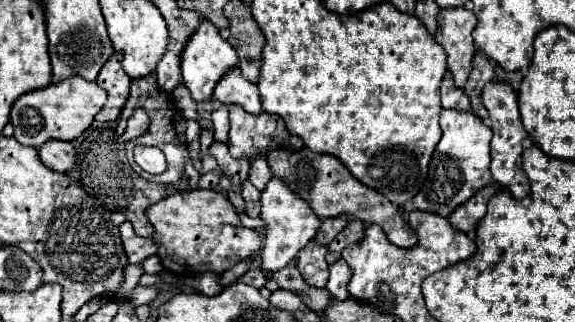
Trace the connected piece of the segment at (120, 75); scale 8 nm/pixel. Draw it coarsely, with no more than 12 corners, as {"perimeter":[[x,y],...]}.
{"perimeter":[[113,53],[97,83],[107,91],[95,121],[115,121],[129,97],[123,53]]}

